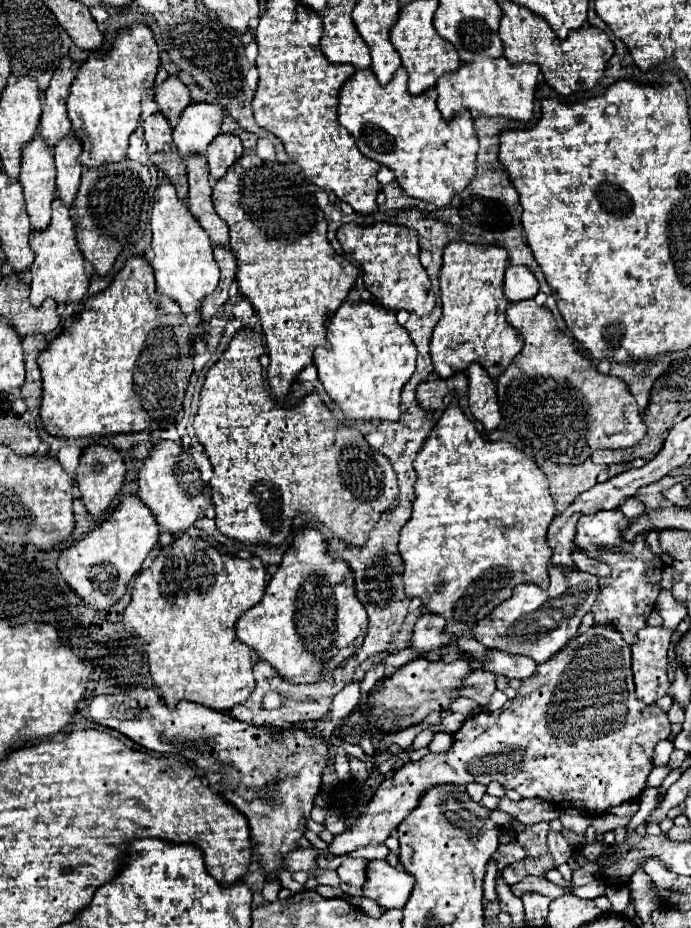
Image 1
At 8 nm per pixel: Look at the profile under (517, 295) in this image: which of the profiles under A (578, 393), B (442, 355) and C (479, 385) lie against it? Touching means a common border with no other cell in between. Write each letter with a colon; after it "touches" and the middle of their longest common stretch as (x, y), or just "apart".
A: touches (521, 301)
B: touches (502, 285)
C: apart

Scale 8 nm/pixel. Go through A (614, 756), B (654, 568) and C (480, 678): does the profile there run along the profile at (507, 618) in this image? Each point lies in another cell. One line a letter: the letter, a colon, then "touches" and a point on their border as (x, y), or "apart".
A: touches (560, 649)
B: touches (597, 595)
C: apart

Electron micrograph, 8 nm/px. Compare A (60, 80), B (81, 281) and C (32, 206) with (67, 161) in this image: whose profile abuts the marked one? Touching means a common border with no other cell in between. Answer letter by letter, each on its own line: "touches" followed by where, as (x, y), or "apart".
A: touches (62, 139)
B: touches (61, 201)
C: touches (56, 171)

